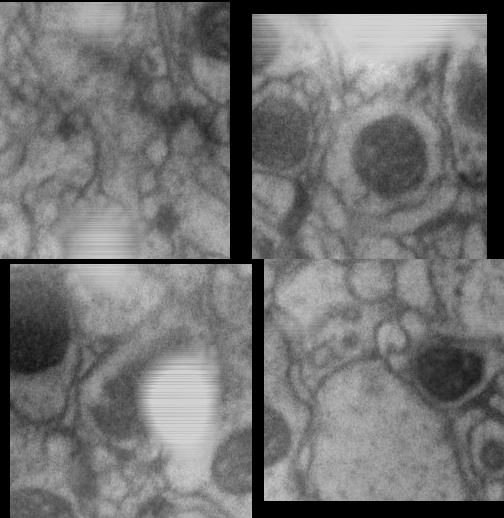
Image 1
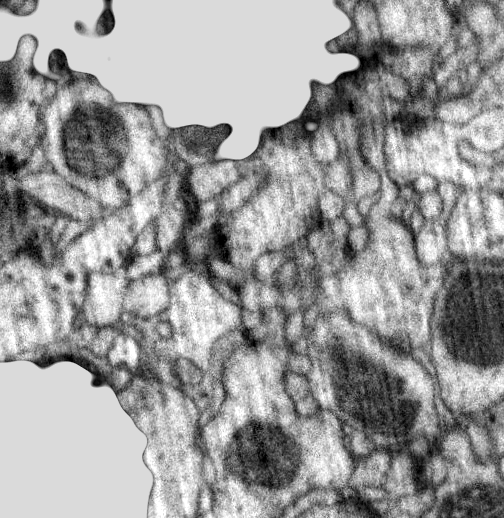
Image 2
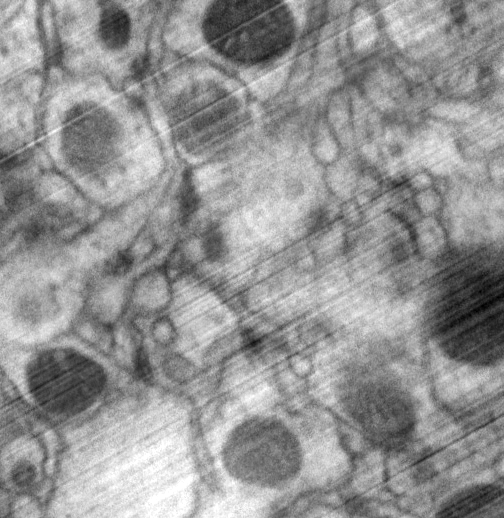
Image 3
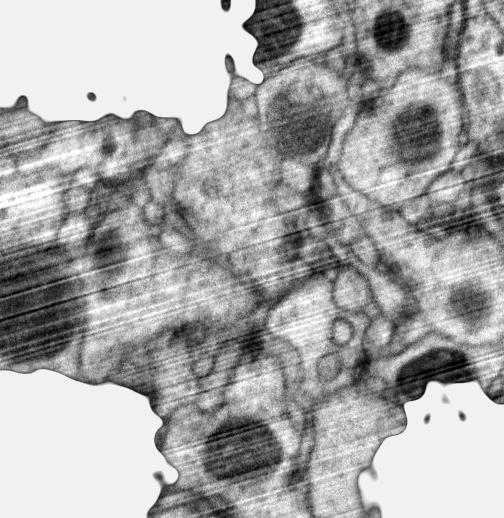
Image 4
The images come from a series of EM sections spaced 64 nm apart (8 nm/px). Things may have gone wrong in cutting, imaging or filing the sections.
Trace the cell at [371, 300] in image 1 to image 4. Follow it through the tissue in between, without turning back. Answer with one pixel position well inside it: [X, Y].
[352, 292]

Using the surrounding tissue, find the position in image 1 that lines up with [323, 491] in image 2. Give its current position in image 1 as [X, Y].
[190, 496]

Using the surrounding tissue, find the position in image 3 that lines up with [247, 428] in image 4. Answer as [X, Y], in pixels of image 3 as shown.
[256, 428]

